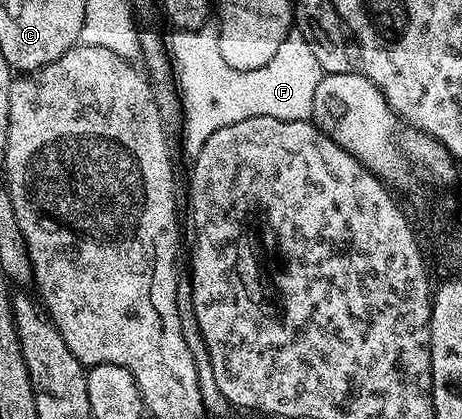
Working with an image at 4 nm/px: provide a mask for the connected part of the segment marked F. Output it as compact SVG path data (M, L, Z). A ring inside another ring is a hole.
M196 29L176 31L171 35L173 37L167 38L166 46L174 70L174 81L176 77L177 83L180 84L180 101L184 104L184 149L188 155L195 154L197 148L203 145L206 139L210 139L210 135L214 135L214 131L218 131L230 123L242 123L242 119L269 117L283 121L306 121L311 118L314 93L318 91L322 74L318 67L318 59L314 59L306 39L302 39L300 33L295 31L289 33L286 40L278 47L276 54L270 59L270 63L256 69L258 83L248 81L246 89L252 89L248 93L236 91L236 87L232 87L232 89L216 87L216 53L210 53L210 55L196 53L196 47L194 47L194 41L198 39Z

